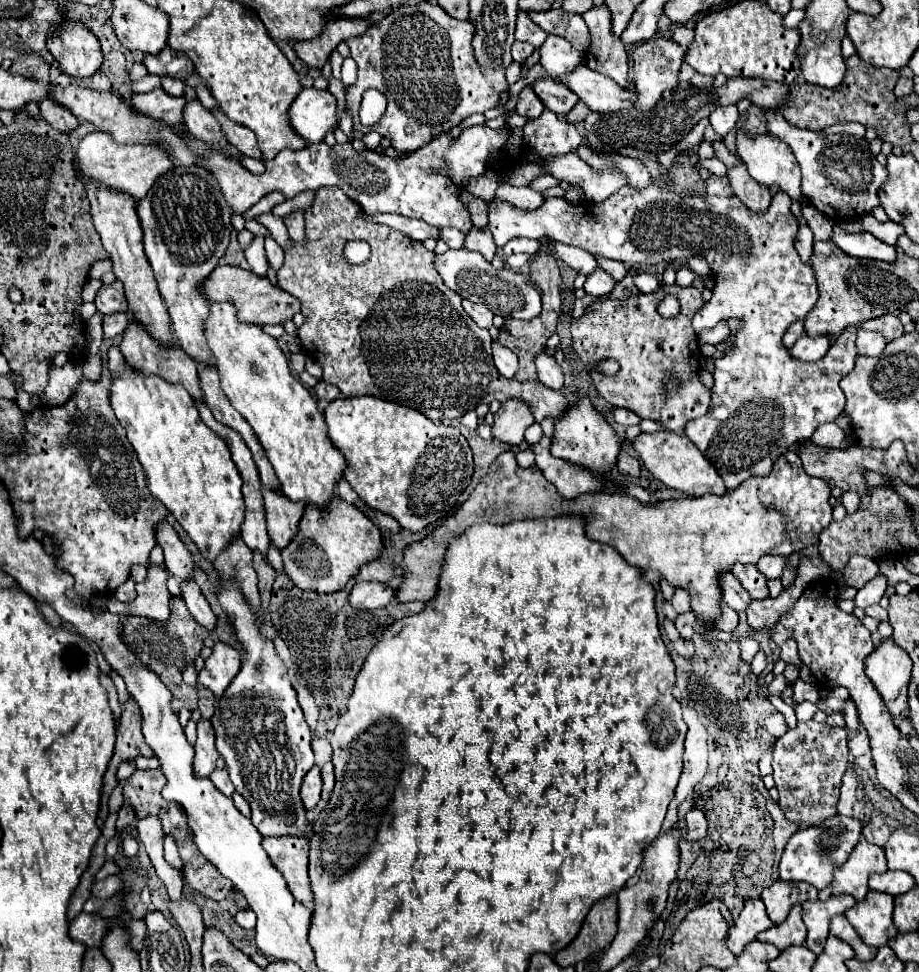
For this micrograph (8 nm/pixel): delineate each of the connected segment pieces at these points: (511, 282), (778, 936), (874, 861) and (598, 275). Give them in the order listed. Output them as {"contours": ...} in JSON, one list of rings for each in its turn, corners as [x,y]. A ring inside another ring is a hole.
{"contours":[[[[447,249],[443,255],[435,255],[435,265],[449,289],[473,303],[487,305],[495,315],[529,321],[541,313],[541,293],[531,281],[523,279],[521,273],[511,271],[508,265],[495,269],[481,254],[467,249]]],[[[795,905],[781,925],[773,925],[771,929],[761,931],[757,935],[759,941],[771,943],[777,949],[785,949],[789,945],[805,945],[805,937],[807,937],[807,929],[801,919],[801,905]]],[[[861,839],[853,853],[849,855],[849,861],[841,865],[833,879],[833,895],[853,895],[857,901],[863,901],[869,887],[869,875],[871,873],[885,873],[887,871],[887,859],[881,847]]],[[[599,267],[595,273],[591,273],[591,275],[587,277],[587,281],[585,281],[587,287],[585,287],[585,291],[587,291],[587,295],[593,295],[593,297],[609,295],[609,293],[613,291],[615,283],[617,283],[617,281]]]]}

